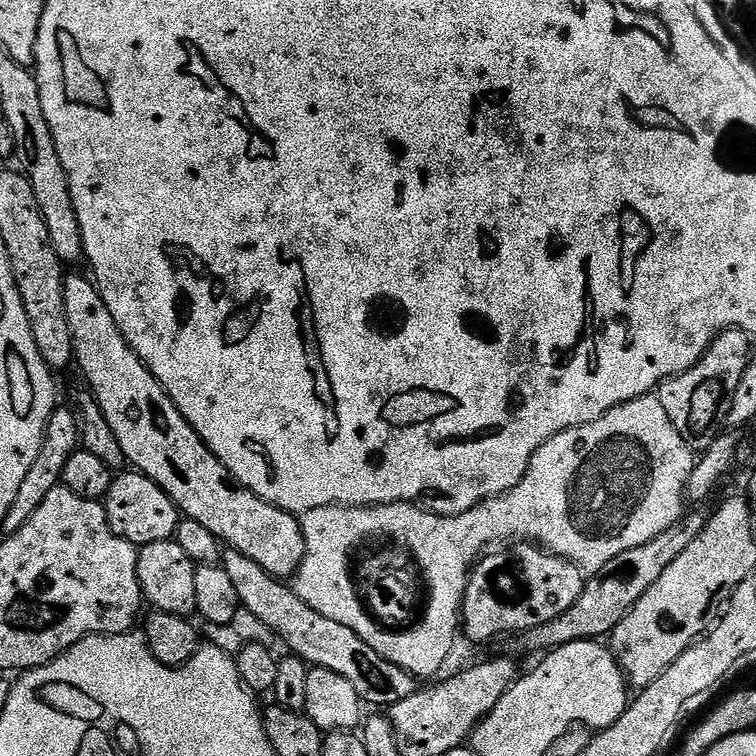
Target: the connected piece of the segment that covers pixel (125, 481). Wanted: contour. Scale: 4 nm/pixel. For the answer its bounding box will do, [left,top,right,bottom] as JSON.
[102,470,182,546]

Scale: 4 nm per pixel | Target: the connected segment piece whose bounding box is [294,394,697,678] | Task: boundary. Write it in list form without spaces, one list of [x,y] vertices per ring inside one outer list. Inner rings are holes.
[[[649,394],[602,414],[602,418],[594,422],[550,438],[538,449],[534,458],[530,458],[530,466],[518,486],[501,496],[482,500],[457,516],[440,516],[412,502],[367,506],[331,504],[315,508],[299,517],[304,535],[304,557],[294,577],[294,591],[302,602],[306,602],[306,606],[311,606],[318,614],[326,614],[326,618],[331,618],[333,622],[350,626],[350,630],[354,630],[362,642],[378,650],[386,662],[394,662],[394,666],[417,678],[439,677],[462,624],[468,577],[477,561],[485,555],[484,547],[487,544],[496,544],[499,540],[531,542],[545,552],[552,552],[575,564],[585,577],[596,576],[608,565],[610,558],[618,558],[623,551],[650,542],[683,519],[688,479],[697,462],[697,457],[692,456],[692,448],[693,445],[678,434],[674,422],[670,422],[670,414],[666,414],[666,406],[662,406],[659,395]],[[363,535],[396,535],[396,540],[411,545],[412,551],[420,555],[420,563],[428,574],[429,584],[432,584],[432,606],[428,619],[420,623],[416,631],[408,632],[407,636],[385,635],[379,628],[371,627],[353,599],[348,583],[347,552],[353,543],[363,539]]]

